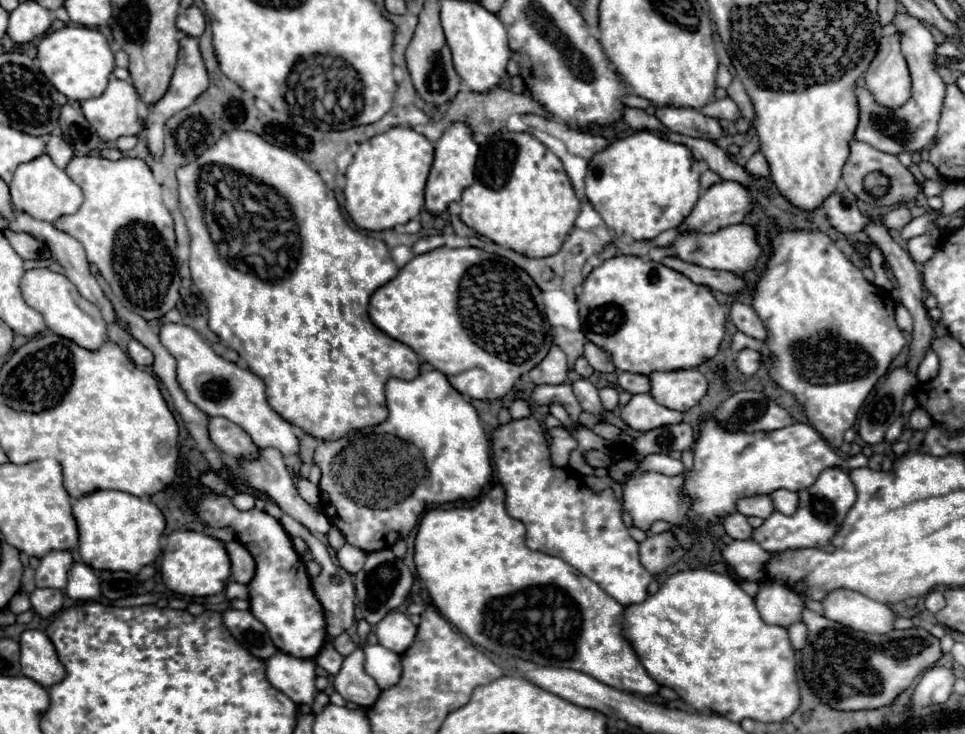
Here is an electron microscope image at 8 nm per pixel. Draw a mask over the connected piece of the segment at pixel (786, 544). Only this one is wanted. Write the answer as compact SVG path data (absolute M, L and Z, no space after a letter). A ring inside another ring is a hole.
M830 467L828 471L822 471L818 475L812 487L798 491L798 499L800 503L794 515L782 515L774 511L768 519L764 519L764 523L758 529L752 531L752 539L770 553L780 553L786 549L804 549L804 547L818 547L818 549L822 547L826 551L832 551L834 547L830 545L830 537L834 537L848 509L856 501L856 491L850 477L842 469ZM832 509L834 509L834 517L832 517ZM836 521L838 521L838 527L836 527Z

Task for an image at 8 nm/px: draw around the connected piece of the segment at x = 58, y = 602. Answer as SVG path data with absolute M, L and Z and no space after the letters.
M34 589L30 593L30 603L32 603L32 609L48 619L52 617L56 611L62 609L62 601L64 601L64 593L62 591L52 591L52 589Z

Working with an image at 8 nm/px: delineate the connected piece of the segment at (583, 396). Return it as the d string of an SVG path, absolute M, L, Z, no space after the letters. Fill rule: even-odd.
M580 379L580 381L572 383L572 387L574 387L574 393L576 393L582 409L588 411L588 413L592 413L592 415L602 415L602 421L606 421L604 419L604 413L606 411L604 411L602 403L600 403L598 389L588 379Z

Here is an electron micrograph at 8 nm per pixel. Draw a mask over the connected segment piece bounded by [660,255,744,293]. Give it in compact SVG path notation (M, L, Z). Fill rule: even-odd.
M666 255L660 263L664 263L674 271L684 273L694 283L706 285L722 293L738 293L744 289L744 281L730 271L708 271L706 267L692 267L692 263L684 263L682 259L672 259L672 255Z

